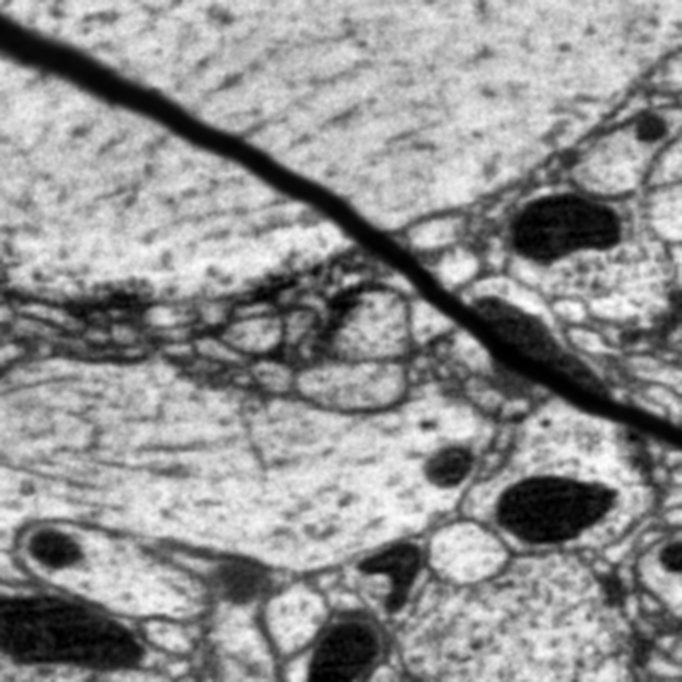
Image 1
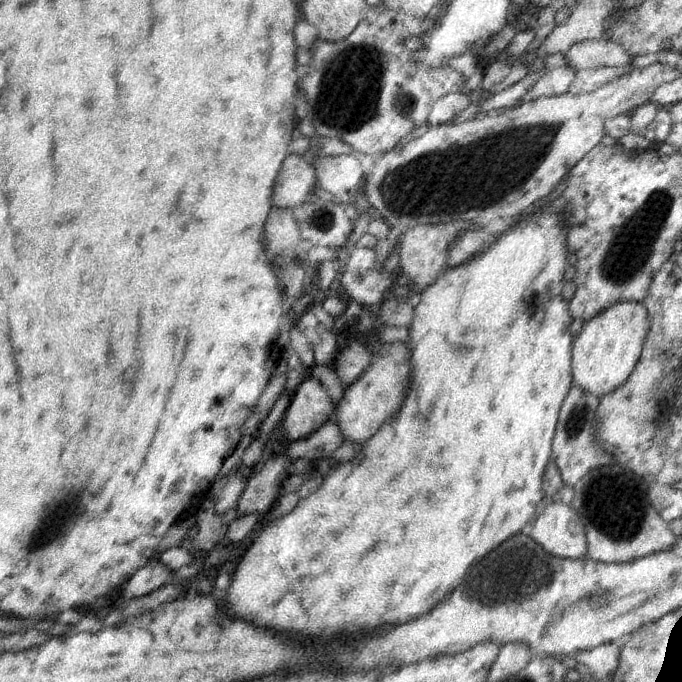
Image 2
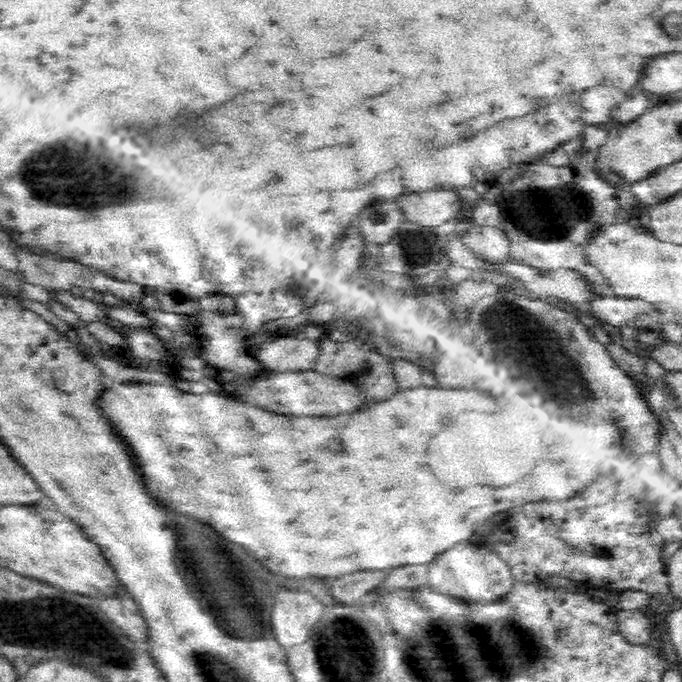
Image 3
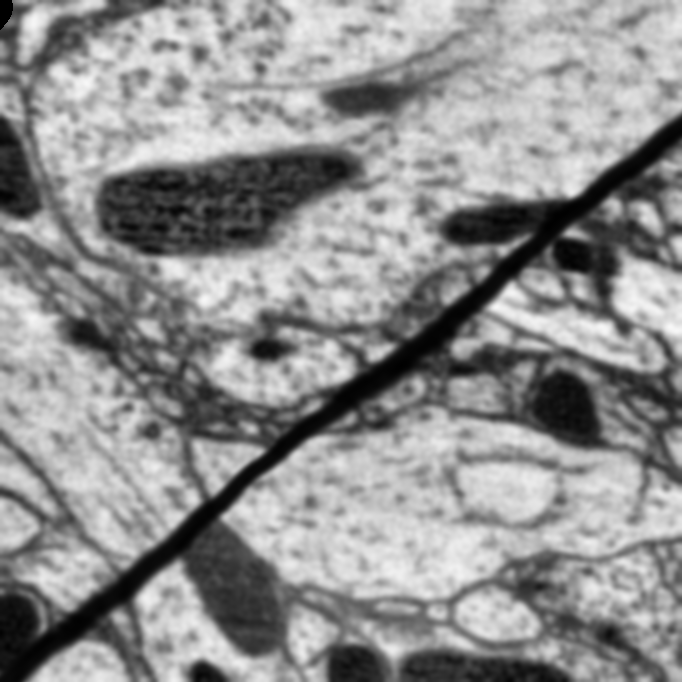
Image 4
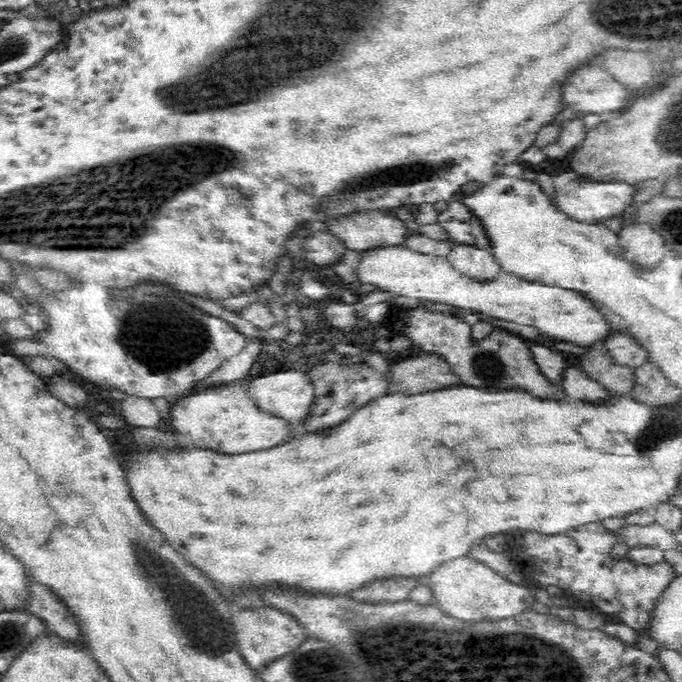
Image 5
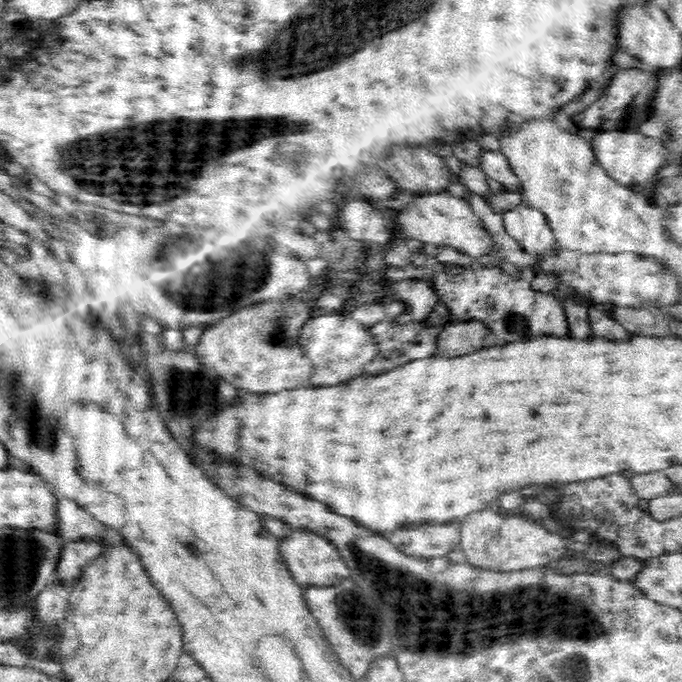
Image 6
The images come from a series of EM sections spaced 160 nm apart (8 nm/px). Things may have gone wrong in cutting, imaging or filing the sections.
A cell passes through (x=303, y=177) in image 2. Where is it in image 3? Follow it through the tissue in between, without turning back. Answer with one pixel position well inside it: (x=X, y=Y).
(x=429, y=210)

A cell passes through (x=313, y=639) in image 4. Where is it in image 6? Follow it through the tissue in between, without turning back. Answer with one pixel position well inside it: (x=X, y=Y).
(x=310, y=560)

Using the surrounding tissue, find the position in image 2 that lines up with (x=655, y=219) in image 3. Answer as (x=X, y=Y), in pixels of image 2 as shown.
(x=396, y=10)

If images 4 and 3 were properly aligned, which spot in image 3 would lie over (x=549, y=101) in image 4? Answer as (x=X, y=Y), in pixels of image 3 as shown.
(x=458, y=19)

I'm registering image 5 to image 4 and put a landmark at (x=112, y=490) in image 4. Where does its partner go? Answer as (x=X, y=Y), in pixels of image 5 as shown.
(x=22, y=495)

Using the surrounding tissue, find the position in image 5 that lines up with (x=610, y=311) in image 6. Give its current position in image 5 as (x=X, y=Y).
(x=569, y=348)

